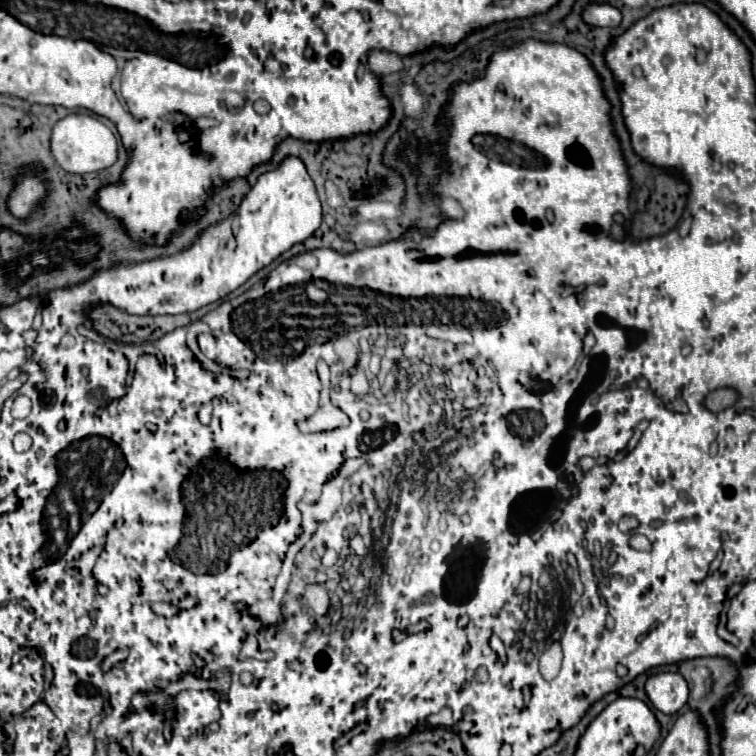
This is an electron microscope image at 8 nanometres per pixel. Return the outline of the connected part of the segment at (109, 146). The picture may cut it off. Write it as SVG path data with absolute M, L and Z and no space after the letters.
M69 114L53 128L51 152L63 170L73 174L87 174L113 166L119 156L119 144L115 134L97 118L91 118L87 114Z

